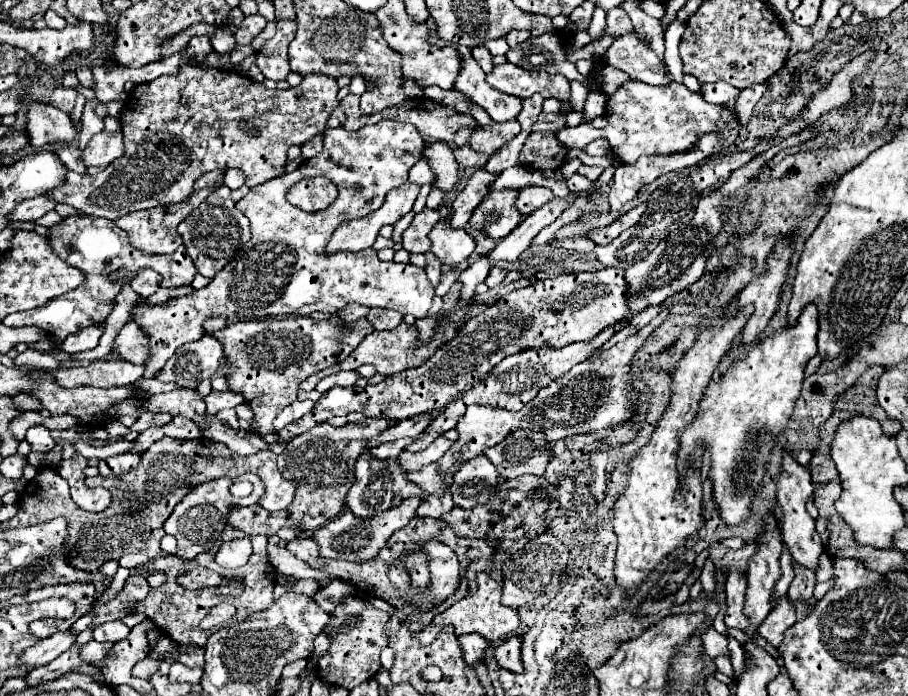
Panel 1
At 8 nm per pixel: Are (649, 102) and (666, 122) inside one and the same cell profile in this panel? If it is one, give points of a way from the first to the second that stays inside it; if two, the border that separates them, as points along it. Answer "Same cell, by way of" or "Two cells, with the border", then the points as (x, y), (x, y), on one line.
Same cell, by way of (658, 116)

